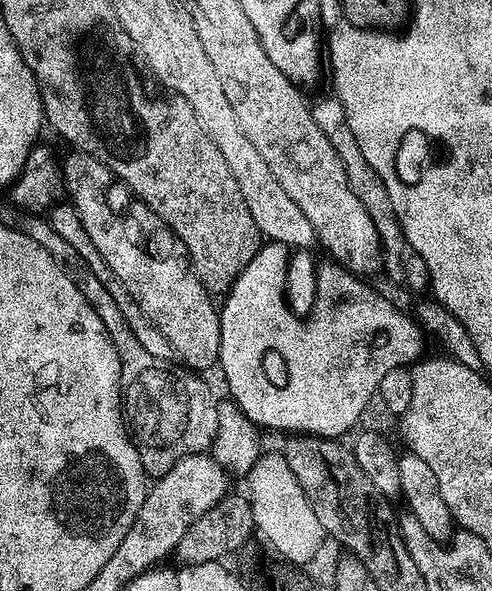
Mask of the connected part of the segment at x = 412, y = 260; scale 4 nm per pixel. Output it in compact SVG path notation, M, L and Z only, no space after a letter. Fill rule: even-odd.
M327 94L311 104L311 113L313 122L317 122L317 126L321 126L321 134L325 134L325 138L329 138L329 142L333 142L333 150L337 150L337 154L345 166L345 174L353 194L357 194L357 198L361 198L361 206L365 206L365 210L369 210L369 218L373 218L373 226L377 228L381 245L381 260L385 268L387 264L388 270L409 291L419 292L422 288L424 291L429 284L425 258L421 258L421 254L417 254L417 250L413 250L413 246L409 246L409 242L397 222L397 214L393 210L393 202L385 190L385 182L381 182L381 178L373 170L373 166L369 166L369 162L365 162L365 154L361 154L361 146L357 146L357 138L353 138L353 134L349 130L345 118L345 106L341 106L341 102L335 95Z

